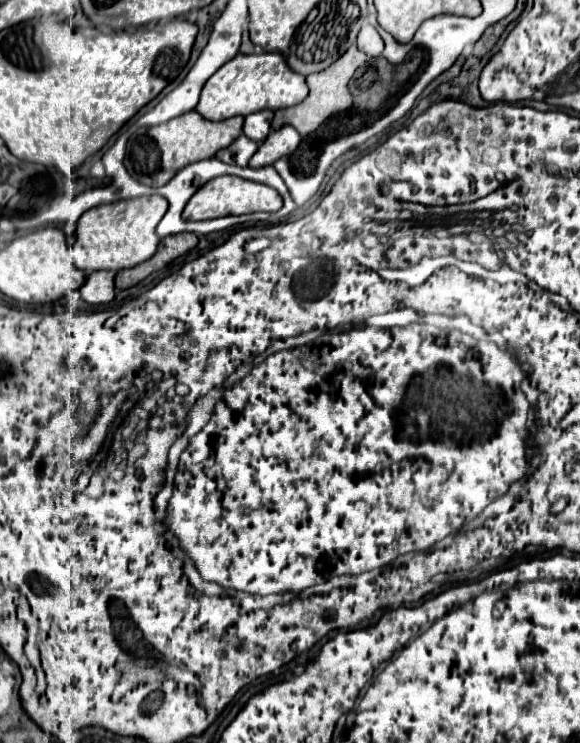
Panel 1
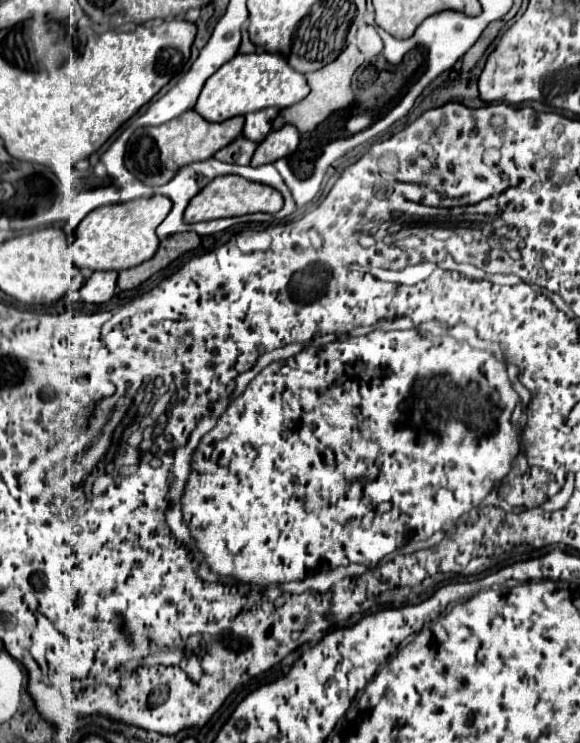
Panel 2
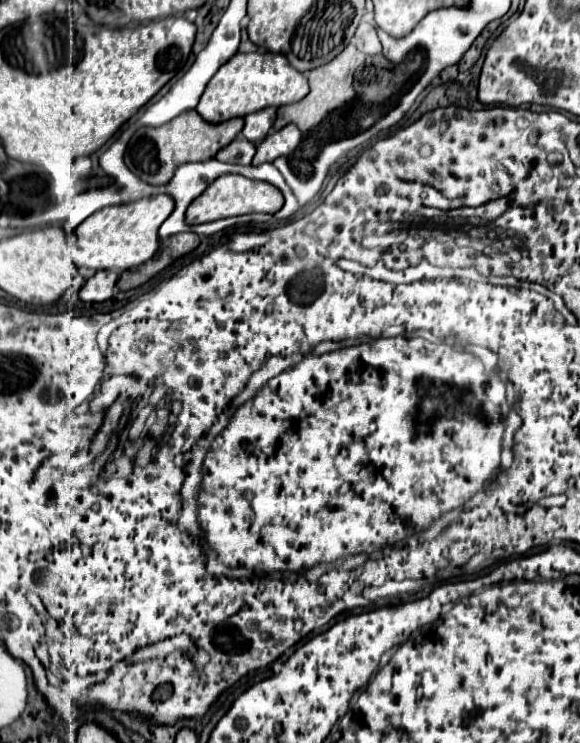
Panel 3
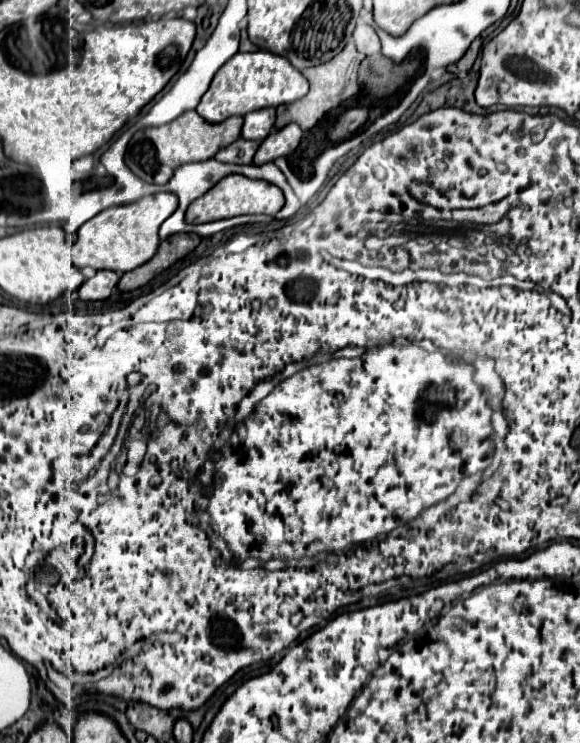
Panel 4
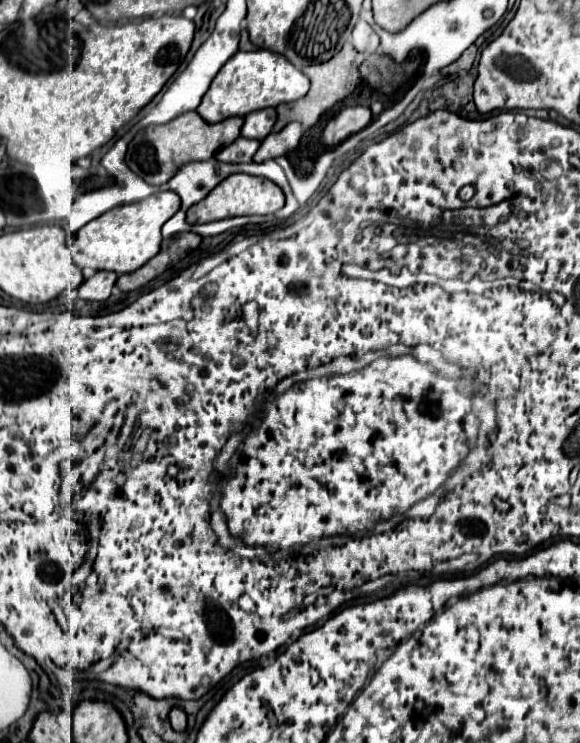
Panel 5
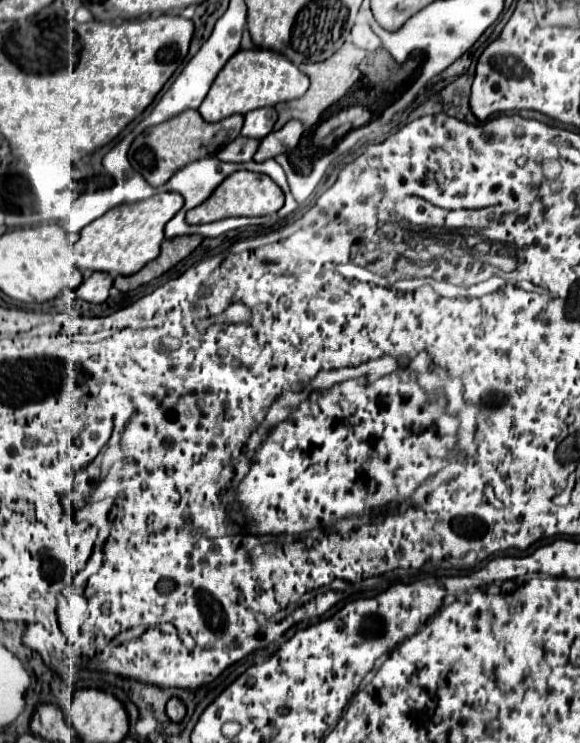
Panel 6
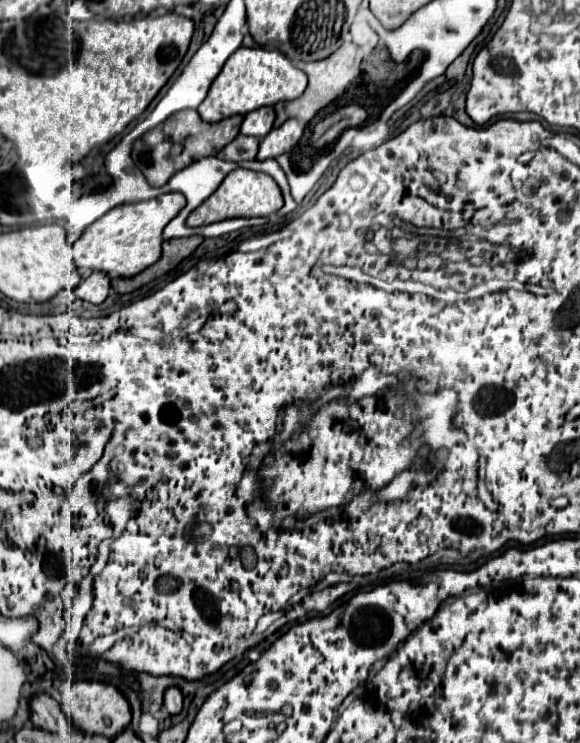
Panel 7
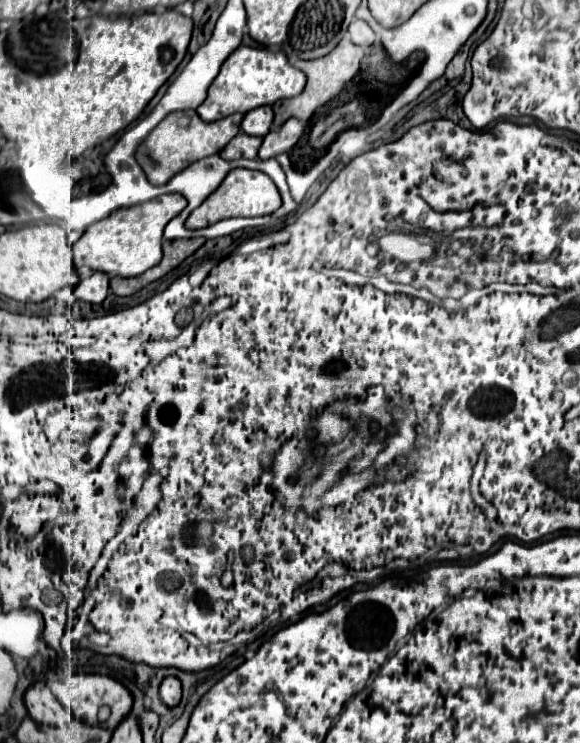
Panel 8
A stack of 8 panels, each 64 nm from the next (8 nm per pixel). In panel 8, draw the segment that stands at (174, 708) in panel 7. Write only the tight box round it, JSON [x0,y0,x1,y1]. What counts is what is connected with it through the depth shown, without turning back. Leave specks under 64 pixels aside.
[160,676,182,706]

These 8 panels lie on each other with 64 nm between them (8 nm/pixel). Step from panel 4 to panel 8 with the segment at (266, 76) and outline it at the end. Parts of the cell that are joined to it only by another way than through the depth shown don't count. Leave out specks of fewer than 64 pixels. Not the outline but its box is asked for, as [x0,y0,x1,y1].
[196,46,306,122]

